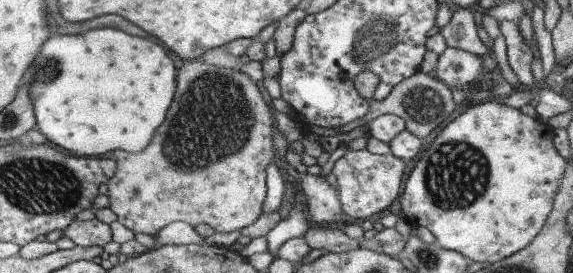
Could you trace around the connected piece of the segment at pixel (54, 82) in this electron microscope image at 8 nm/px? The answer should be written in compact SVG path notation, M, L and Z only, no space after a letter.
M113 28L67 36L53 34L47 46L43 44L35 62L35 80L23 82L23 86L27 84L37 112L37 130L53 146L81 158L105 156L111 150L125 150L129 154L145 152L159 126L167 120L167 112L179 90L175 60L161 44Z

